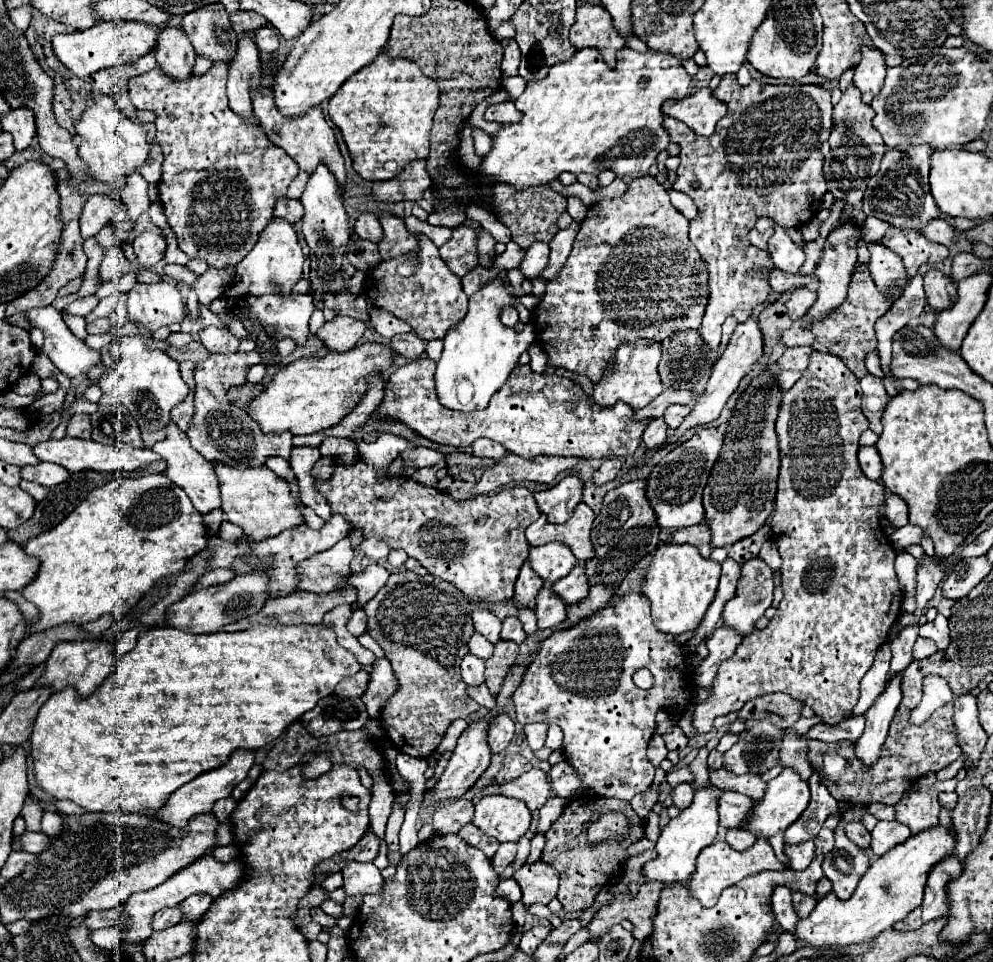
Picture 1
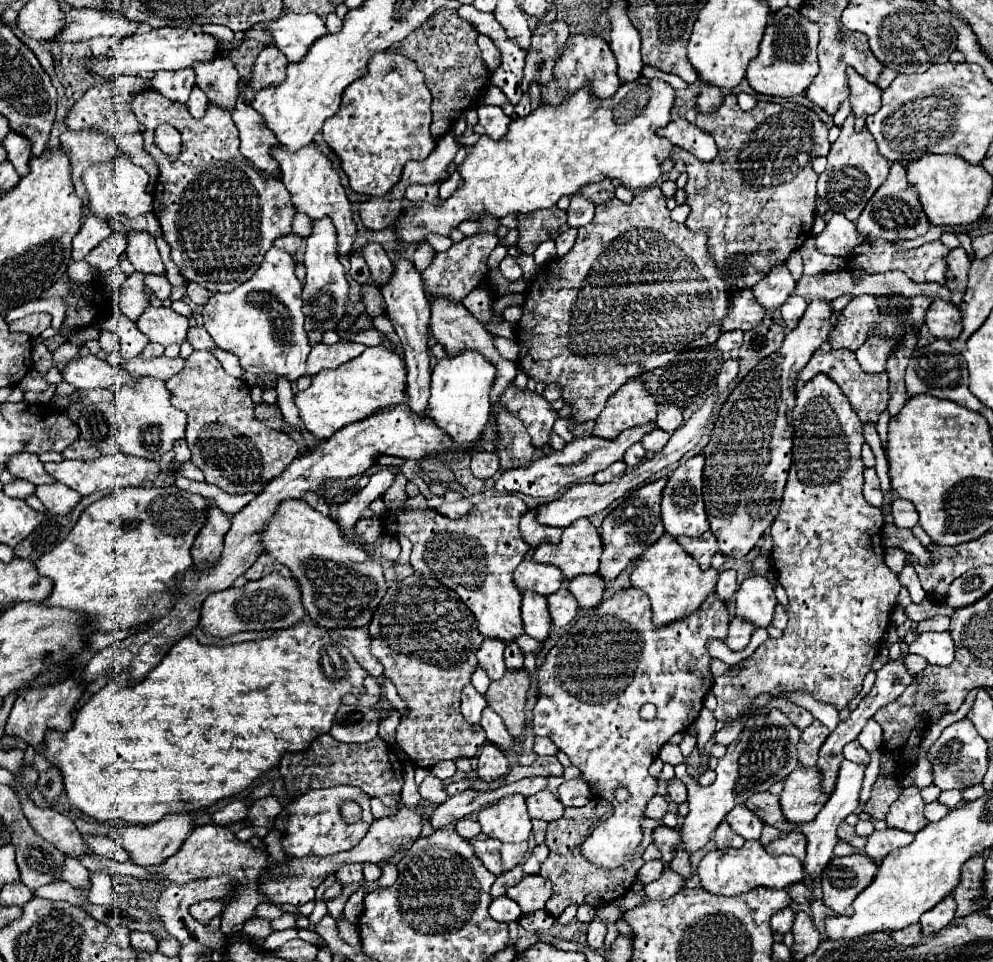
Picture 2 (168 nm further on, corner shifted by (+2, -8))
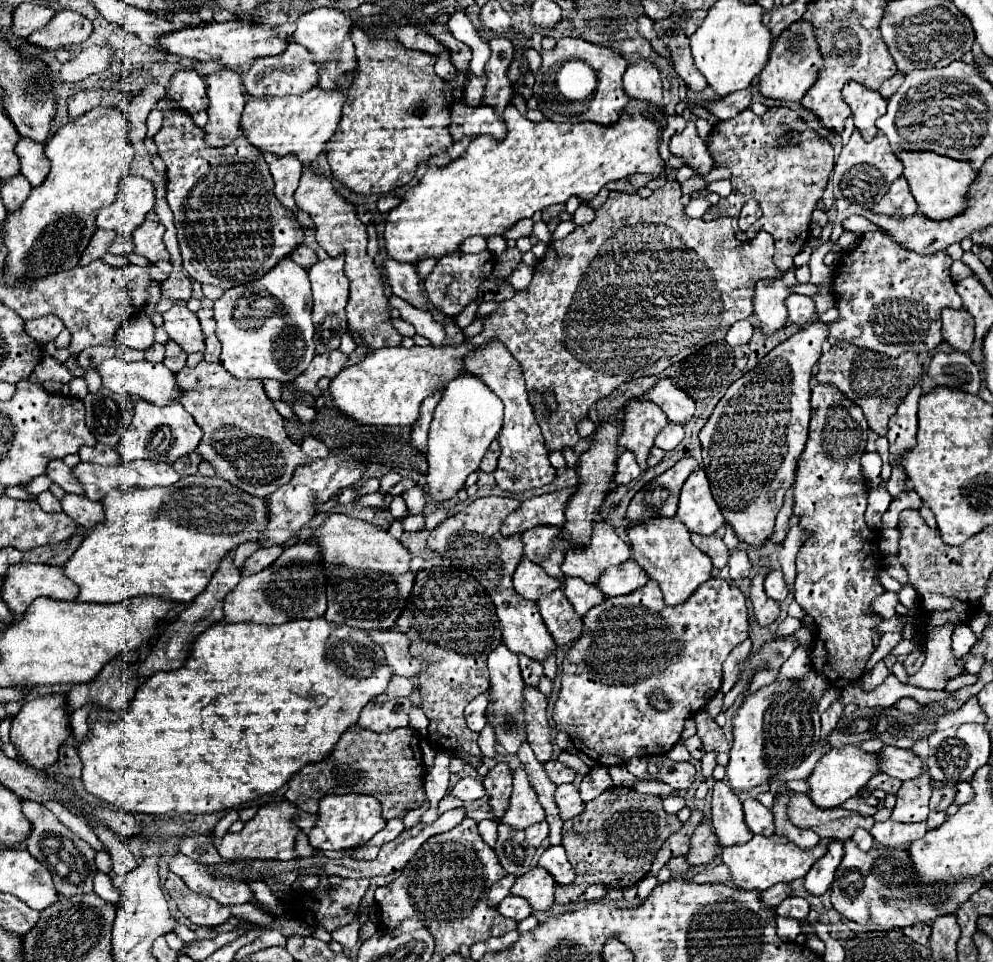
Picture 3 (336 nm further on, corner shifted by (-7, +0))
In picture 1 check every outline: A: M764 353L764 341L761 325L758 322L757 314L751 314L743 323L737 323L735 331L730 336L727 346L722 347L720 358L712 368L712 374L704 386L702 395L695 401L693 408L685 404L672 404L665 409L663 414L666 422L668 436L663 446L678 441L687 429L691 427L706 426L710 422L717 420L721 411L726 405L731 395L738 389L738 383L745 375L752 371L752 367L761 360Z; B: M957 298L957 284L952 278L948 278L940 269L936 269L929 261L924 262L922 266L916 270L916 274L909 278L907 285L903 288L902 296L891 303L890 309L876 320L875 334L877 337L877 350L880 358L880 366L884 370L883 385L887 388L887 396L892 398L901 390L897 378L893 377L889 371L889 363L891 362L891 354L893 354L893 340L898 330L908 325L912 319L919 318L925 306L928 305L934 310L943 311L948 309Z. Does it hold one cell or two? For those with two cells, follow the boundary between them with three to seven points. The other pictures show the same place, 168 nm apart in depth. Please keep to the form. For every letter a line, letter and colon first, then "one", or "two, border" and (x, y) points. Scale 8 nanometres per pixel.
A: two, border (691, 408), (679, 426), (670, 431)
B: two, border (933, 266), (922, 276), (922, 287), (927, 304)

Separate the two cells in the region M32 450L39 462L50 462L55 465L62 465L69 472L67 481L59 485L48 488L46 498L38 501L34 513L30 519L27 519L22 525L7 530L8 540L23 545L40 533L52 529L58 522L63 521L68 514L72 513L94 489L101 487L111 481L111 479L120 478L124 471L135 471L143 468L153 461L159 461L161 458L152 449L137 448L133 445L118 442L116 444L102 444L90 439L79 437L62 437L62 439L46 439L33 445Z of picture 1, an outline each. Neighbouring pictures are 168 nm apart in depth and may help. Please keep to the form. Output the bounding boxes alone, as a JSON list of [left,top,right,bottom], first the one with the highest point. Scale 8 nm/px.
[[32,437,161,473],[7,470,122,545]]

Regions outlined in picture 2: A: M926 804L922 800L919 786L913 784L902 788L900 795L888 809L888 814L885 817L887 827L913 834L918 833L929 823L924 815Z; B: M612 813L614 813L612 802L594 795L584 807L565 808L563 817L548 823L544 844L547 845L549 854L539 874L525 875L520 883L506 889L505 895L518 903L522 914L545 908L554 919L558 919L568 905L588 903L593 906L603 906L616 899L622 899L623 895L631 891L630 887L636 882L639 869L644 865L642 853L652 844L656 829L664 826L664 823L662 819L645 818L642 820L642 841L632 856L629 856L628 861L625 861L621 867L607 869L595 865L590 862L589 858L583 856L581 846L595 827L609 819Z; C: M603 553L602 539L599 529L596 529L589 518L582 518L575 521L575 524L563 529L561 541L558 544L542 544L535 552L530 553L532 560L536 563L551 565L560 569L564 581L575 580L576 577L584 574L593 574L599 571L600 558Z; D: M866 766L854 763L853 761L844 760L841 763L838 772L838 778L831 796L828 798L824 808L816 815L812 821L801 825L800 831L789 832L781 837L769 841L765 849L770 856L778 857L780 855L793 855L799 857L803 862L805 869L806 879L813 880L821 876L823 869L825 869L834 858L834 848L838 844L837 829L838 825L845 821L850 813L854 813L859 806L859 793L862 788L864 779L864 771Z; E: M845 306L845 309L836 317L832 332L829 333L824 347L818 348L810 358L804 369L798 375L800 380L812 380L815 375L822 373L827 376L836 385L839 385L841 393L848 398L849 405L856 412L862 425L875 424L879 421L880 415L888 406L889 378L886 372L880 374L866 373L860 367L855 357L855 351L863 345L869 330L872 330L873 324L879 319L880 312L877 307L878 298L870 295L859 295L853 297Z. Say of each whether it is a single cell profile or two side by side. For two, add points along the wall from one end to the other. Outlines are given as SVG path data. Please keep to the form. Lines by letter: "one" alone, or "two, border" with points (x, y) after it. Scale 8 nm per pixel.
A: one
B: two, border (538, 874), (551, 884), (551, 892), (545, 901), (545, 907)
C: one
D: two, border (801, 831), (806, 841), (803, 862)
E: two, border (827, 346), (848, 348), (854, 352)

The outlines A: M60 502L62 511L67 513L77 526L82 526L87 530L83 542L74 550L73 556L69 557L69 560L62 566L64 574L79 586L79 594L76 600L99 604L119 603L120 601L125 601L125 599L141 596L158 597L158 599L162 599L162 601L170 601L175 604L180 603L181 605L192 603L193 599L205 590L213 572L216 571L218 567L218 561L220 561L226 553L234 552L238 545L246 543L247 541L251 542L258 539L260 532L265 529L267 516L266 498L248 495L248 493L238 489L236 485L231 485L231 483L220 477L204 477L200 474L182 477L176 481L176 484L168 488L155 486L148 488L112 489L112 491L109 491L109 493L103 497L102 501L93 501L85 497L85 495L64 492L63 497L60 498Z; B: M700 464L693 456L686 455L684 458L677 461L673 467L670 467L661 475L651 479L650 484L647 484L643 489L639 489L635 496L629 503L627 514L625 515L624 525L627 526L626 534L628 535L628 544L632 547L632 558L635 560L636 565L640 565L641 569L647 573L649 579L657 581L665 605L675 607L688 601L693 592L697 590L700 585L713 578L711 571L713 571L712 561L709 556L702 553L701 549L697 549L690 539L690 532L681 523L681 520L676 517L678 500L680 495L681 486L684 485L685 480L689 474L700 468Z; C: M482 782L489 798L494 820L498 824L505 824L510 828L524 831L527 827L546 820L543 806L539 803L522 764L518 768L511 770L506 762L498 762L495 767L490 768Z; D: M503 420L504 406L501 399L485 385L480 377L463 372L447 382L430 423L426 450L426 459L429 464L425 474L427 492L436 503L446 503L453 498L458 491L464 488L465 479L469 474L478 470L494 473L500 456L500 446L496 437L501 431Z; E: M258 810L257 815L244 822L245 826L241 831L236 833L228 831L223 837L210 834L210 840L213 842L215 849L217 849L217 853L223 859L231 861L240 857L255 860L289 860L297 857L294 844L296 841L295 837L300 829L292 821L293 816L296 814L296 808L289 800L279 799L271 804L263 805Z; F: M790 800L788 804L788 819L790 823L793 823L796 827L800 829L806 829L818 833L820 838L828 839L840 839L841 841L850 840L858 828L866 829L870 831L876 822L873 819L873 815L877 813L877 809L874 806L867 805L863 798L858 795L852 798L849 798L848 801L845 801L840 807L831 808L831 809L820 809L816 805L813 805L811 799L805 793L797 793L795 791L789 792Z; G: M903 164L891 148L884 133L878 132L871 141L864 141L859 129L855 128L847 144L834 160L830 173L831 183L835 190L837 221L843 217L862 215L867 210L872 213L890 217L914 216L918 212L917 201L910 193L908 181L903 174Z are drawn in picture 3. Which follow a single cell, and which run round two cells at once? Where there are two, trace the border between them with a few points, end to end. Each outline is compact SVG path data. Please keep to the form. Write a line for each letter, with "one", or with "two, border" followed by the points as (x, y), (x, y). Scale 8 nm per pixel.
A: two, border (102, 501), (103, 518), (87, 531)
B: two, border (675, 517), (654, 518), (645, 522), (633, 523), (627, 527)
C: two, border (512, 770), (511, 792), (508, 804), (497, 821)
D: two, border (495, 440), (484, 452), (478, 465), (479, 469)
E: one
F: two, border (840, 807), (842, 806), (865, 817), (867, 815), (871, 816)
G: two, border (901, 173), (882, 197), (869, 209)

